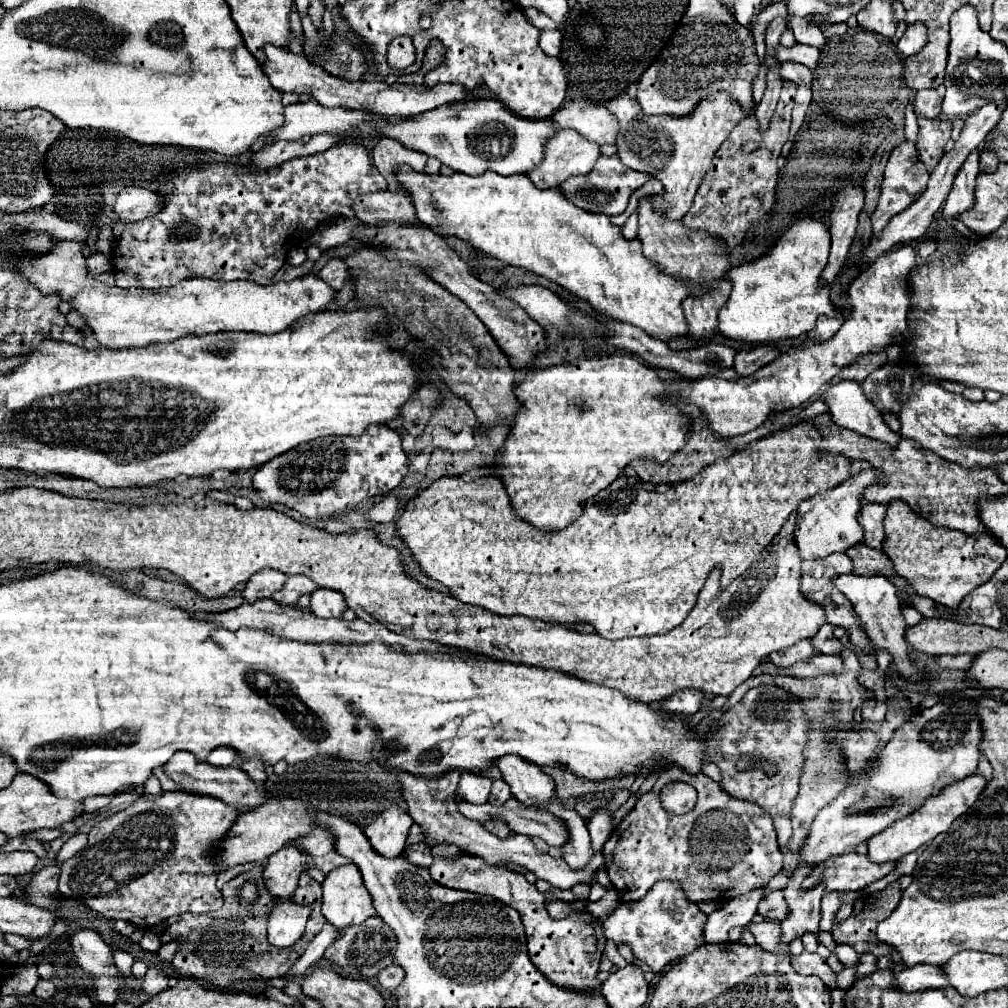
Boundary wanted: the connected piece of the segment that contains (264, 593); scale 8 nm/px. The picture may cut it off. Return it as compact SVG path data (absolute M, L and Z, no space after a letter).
M262 569L262 571L258 571L254 577L250 577L246 581L246 587L242 591L242 599L248 601L248 603L268 599L268 597L272 597L274 591L278 591L282 587L284 579L286 579L286 575L282 575L280 571Z

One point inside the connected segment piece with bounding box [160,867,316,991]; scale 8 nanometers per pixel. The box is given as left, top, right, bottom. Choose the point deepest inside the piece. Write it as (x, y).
(229, 945)

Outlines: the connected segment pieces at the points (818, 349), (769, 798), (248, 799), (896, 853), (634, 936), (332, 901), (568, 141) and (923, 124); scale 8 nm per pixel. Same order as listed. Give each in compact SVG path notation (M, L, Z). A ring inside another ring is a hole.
M900 245L886 255L882 255L874 265L870 265L850 287L850 317L838 329L838 333L828 341L804 341L798 347L782 353L774 363L762 367L752 375L738 375L734 369L722 369L716 377L702 377L696 381L676 381L682 387L682 399L694 403L702 409L710 421L712 431L720 437L744 435L760 427L770 415L782 413L806 403L818 389L846 365L854 363L858 357L868 353L880 353L894 343L892 335L900 335L907 329L908 287L906 275L916 265L916 251L910 245Z
M756 687L750 689L744 699L724 713L722 723L716 731L706 733L708 755L722 769L722 789L732 797L754 801L764 807L772 817L790 815L794 797L798 795L798 779L804 765L804 735L806 735L806 715L802 711L802 701L790 697L780 687ZM738 755L750 755L758 763L760 757L766 757L770 763L778 765L774 777L766 777L762 771L738 771Z
M178 751L172 759L170 759L170 765L164 767L166 775L176 781L178 785L182 785L184 789L188 791L194 791L194 793L206 793L206 795L212 795L216 799L222 799L224 803L228 803L230 807L248 807L248 809L254 809L262 803L266 803L268 799L268 791L264 789L264 785L256 785L252 781L250 775L246 775L240 767L226 767L226 769L214 769L210 767L208 763L198 763L194 761L194 755L190 753L184 753L184 751Z
M968 775L966 779L958 781L958 783L952 783L948 787L944 787L938 795L934 797L928 797L926 803L922 803L920 809L916 809L914 813L910 813L908 817L900 819L900 821L894 821L892 825L888 825L884 831L872 835L866 843L868 843L868 859L872 863L888 863L888 861L898 861L902 859L904 855L916 851L920 845L926 845L930 843L936 835L944 833L962 813L966 813L974 801L978 799L978 795L982 793L982 789L986 787L986 779L980 777L980 775Z
M658 881L640 901L620 903L620 907L604 921L604 935L616 945L628 945L636 959L644 961L654 973L660 973L668 963L704 945L704 923L706 915L696 903L686 899L678 881Z
M344 865L326 875L322 883L324 917L338 929L364 923L368 917L378 917L372 897L362 883L362 875L354 865Z
M574 129L556 131L544 151L542 163L526 175L540 189L558 187L570 175L586 175L600 157L600 147L578 135Z
M916 115L918 121L918 139L916 151L928 171L934 171L938 161L944 155L944 145L950 139L952 123L950 121L930 121L922 115Z

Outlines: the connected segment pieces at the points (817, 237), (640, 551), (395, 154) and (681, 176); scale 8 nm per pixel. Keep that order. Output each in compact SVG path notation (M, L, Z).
M802 219L784 231L768 255L730 269L726 279L732 283L732 293L718 313L724 315L726 325L718 327L718 333L744 343L776 343L812 331L820 315L838 315L838 309L830 301L830 285L818 285L828 251L830 233L822 221Z
M802 421L802 423L790 425L790 427L782 429L782 431L776 431L770 437L752 441L744 451L736 451L728 459L718 459L716 463L708 465L706 469L695 475L694 481L678 483L678 485L670 487L666 493L646 491L638 479L620 477L608 489L600 491L596 495L596 499L590 499L590 503L586 503L584 513L578 517L578 521L574 521L568 529L556 531L556 533L538 531L530 523L518 519L514 515L514 511L510 511L508 495L506 495L506 489L504 489L502 481L498 481L496 477L480 477L480 479L470 481L470 483L460 479L460 477L442 477L442 479L434 481L430 487L420 489L416 493L416 497L406 503L404 513L396 521L396 533L400 535L404 545L408 547L412 559L420 565L422 573L426 573L428 577L432 577L432 579L440 581L442 585L446 585L450 589L450 593L456 599L460 599L462 603L480 605L484 609L490 609L490 611L496 611L496 613L502 613L502 615L526 615L530 619L540 619L540 621L546 621L546 623L560 623L560 625L590 623L590 625L594 625L594 631L598 635L606 637L606 639L662 635L662 633L678 627L688 617L688 613L694 607L694 603L698 599L698 593L704 587L704 581L706 581L706 577L710 575L712 569L720 569L720 573L722 573L720 587L724 591L736 577L740 577L750 567L750 563L754 559L758 559L758 555L774 539L774 535L780 531L780 527L784 525L788 515L798 507L800 501L810 499L810 497L814 497L816 493L820 493L824 489L832 489L832 487L840 485L846 479L846 475L850 475L850 465L852 463L848 459L842 459L840 455L838 457L820 455L818 445L820 445L818 429L810 421Z
M380 139L372 151L372 161L374 161L376 169L386 177L388 189L398 191L398 183L394 183L394 175L390 175L390 167L396 167L398 163L406 163L406 165L414 167L416 171L424 171L426 155L408 151L394 139Z
M718 91L714 95L704 97L688 115L644 115L636 97L628 93L616 95L606 101L606 109L616 115L620 123L620 133L616 135L618 157L624 167L634 171L642 171L652 179L658 179L664 187L662 195L650 195L656 211L662 211L670 221L682 219L690 209L694 195L698 191L700 181L710 169L712 157L718 147L726 141L730 131L746 117L756 113L758 101L752 99L754 105L746 111L740 103L736 103L728 93Z

